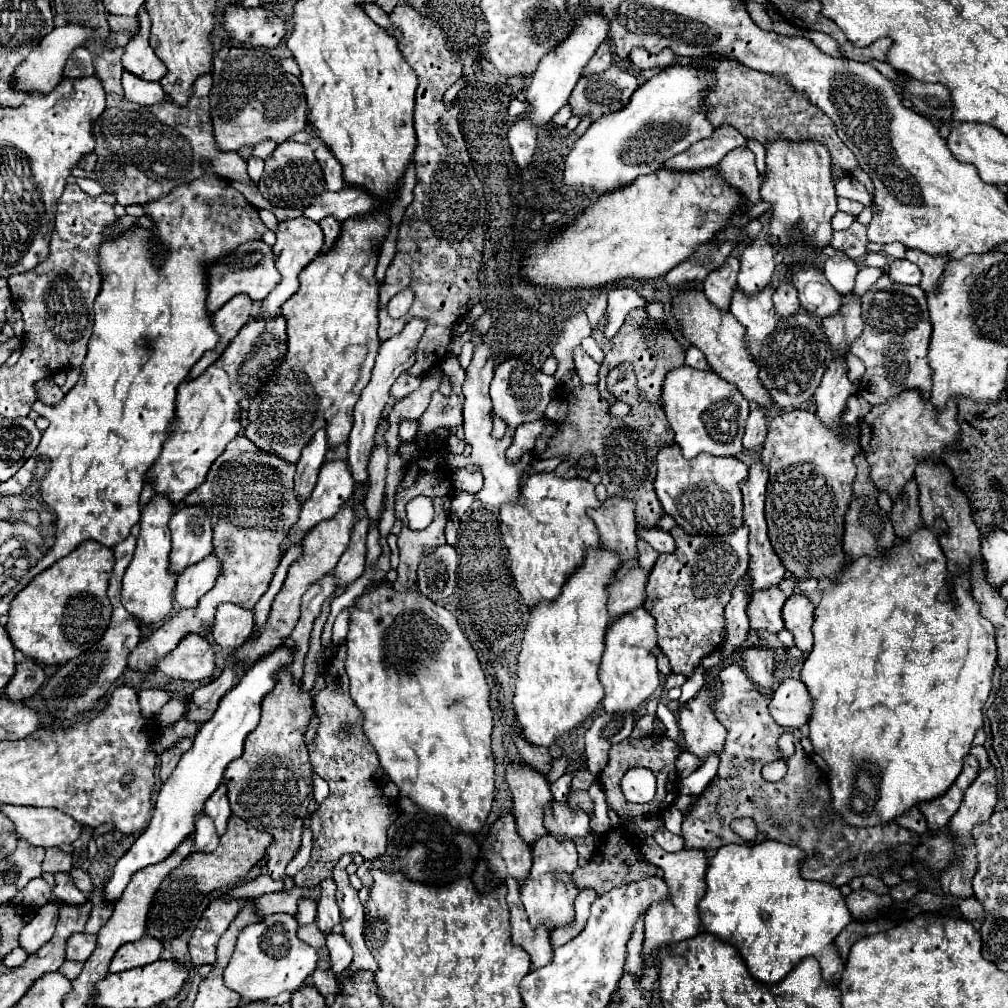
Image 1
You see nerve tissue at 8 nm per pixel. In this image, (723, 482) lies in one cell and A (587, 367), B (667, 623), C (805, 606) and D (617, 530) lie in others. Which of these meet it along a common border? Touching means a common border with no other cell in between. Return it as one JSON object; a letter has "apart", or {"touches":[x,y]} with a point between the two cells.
{"A":"apart","B":{"touches":[707,535]},"C":"apart","D":"apart"}

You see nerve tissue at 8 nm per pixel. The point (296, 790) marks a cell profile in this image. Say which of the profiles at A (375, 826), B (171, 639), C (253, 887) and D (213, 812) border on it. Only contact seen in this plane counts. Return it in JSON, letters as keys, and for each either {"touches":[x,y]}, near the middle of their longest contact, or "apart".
{"A":{"touches":[309,759]},"B":"apart","C":{"touches":[273,878]},"D":{"touches":[227,797]}}

